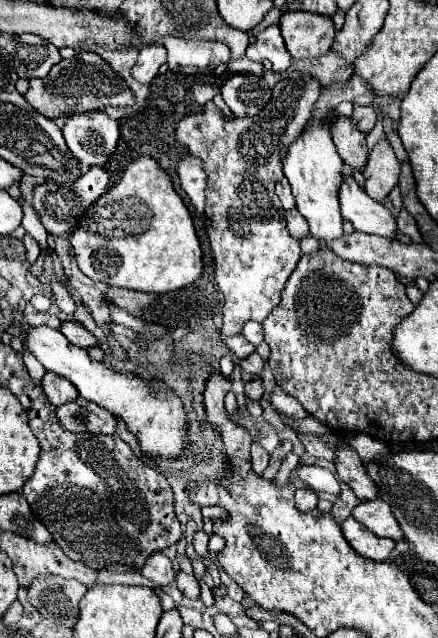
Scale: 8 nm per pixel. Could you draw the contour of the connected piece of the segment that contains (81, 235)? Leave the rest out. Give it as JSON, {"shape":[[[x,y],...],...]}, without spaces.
{"shape":[[[140,157],[130,163],[120,183],[116,183],[94,205],[90,205],[86,217],[70,235],[70,243],[76,255],[76,263],[86,277],[114,287],[134,289],[142,293],[168,293],[192,285],[202,273],[202,249],[194,231],[190,211],[186,209],[180,195],[174,191],[168,175],[150,157]]]}

